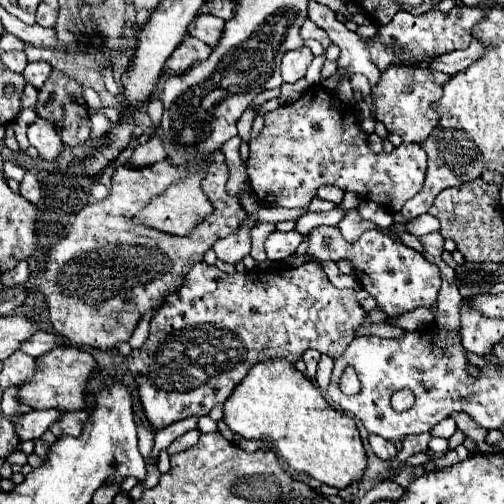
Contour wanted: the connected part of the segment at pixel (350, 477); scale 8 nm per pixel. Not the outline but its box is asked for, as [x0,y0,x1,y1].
[224,358,366,490]

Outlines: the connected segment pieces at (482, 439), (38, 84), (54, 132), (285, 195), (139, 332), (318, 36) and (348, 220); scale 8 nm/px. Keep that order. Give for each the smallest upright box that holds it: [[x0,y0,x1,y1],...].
[[452,414,496,454],[24,62,52,90],[28,118,64,162],[246,86,426,212],[130,318,148,348],[300,20,332,48],[338,208,376,242]]

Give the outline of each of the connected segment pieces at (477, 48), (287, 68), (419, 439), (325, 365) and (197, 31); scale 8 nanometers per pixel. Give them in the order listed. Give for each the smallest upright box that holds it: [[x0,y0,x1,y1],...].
[[430,40,484,76],[282,46,314,82],[396,432,432,462],[316,356,334,392],[190,14,226,48]]

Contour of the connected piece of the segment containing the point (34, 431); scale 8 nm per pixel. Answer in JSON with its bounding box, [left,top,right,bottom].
[16,410,62,440]

